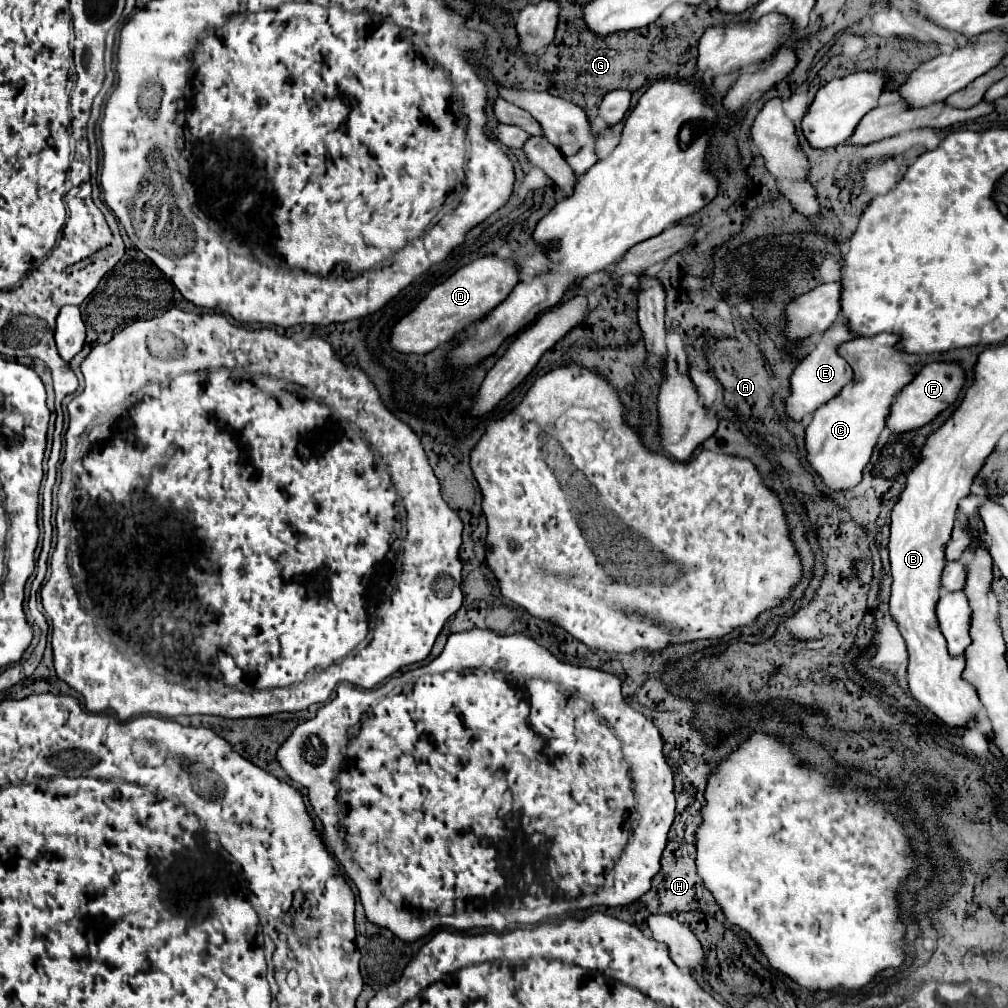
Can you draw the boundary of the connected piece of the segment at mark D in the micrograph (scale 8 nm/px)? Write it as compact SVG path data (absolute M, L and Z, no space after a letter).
M494 255L480 257L452 273L444 283L432 287L410 313L394 323L388 341L398 353L428 353L492 311L504 297L508 297L516 283L518 271L512 261L502 261Z

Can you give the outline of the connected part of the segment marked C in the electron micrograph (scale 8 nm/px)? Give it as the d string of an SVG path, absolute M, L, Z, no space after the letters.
M880 333L876 337L850 339L838 345L838 353L854 369L854 379L844 387L844 391L840 391L838 399L816 409L804 435L806 461L830 493L848 491L862 481L862 471L884 429L884 419L888 417L892 399L914 375L914 367L906 363L904 353L894 349L896 341L896 335Z

